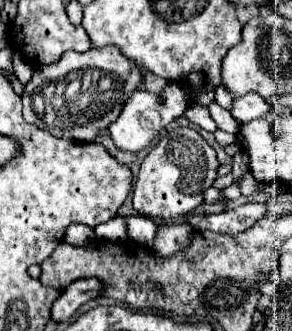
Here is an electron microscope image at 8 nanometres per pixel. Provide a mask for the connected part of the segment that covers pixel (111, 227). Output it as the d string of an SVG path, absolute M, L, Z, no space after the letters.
M116 216L114 220L96 226L94 234L98 238L126 238L126 224L122 222L122 216Z

